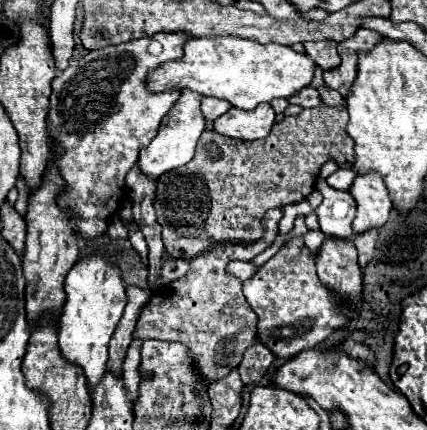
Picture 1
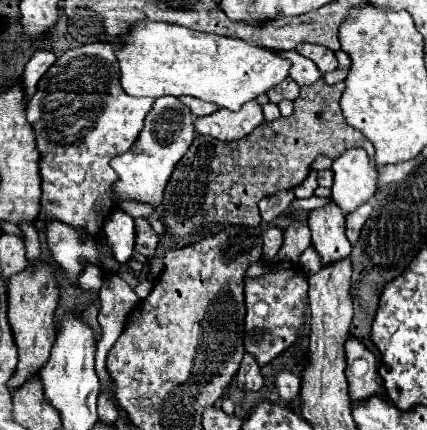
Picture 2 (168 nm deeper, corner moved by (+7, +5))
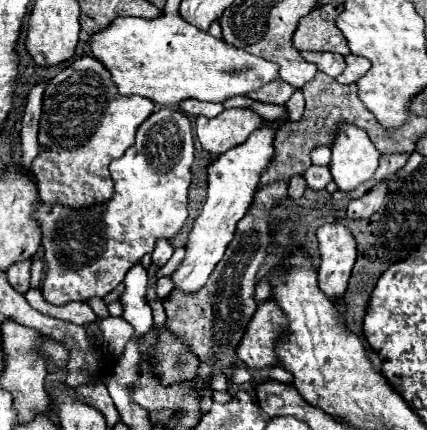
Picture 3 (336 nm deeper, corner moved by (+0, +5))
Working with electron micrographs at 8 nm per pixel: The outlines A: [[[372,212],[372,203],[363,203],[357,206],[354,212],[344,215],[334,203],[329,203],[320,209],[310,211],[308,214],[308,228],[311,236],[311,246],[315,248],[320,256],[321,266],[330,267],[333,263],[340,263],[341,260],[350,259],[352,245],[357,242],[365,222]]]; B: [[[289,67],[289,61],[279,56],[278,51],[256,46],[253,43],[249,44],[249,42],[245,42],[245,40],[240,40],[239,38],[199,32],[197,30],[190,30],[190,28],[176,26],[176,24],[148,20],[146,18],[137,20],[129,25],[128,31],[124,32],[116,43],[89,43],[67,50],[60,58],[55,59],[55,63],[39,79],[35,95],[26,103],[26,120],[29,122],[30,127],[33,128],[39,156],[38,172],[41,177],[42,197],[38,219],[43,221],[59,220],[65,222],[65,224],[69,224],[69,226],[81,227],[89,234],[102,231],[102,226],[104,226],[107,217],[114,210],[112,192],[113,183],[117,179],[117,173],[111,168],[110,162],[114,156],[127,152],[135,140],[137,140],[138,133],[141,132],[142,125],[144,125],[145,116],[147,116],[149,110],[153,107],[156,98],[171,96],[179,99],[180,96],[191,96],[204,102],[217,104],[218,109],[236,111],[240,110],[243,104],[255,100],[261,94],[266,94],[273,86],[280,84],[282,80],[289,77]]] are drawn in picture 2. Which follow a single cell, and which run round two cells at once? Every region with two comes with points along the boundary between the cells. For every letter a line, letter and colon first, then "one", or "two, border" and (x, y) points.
A: two, border (345, 215), (345, 234), (351, 245)
B: two, border (118, 40), (119, 46), (114, 51), (120, 87), (131, 96), (149, 96), (154, 99)

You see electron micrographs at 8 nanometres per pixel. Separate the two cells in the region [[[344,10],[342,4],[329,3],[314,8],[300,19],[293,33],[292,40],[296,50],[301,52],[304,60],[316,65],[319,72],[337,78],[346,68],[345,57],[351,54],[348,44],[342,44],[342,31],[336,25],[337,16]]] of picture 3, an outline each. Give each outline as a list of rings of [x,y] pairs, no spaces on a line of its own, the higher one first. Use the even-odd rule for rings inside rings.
[[[329,3],[314,8],[307,16],[302,17],[292,36],[294,48],[301,53],[305,51],[332,52],[341,54],[342,57],[351,54],[348,44],[342,44],[342,31],[336,25],[337,16],[343,10],[342,4]]]
[[[305,51],[301,53],[304,60],[309,63],[316,65],[319,72],[325,75],[332,76],[332,78],[337,78],[340,76],[341,72],[344,72],[346,68],[345,57],[341,54],[332,52],[315,52],[315,51]]]

